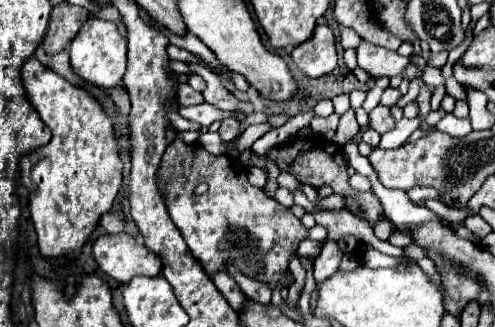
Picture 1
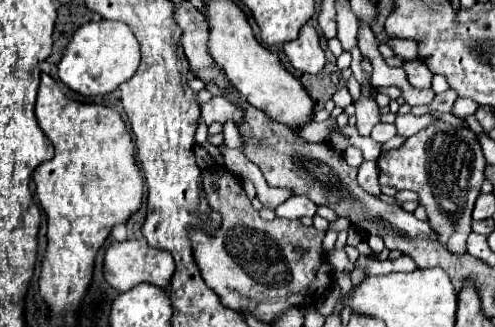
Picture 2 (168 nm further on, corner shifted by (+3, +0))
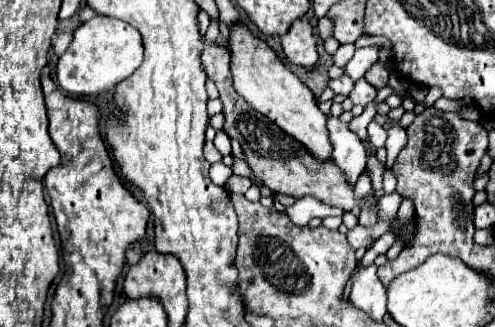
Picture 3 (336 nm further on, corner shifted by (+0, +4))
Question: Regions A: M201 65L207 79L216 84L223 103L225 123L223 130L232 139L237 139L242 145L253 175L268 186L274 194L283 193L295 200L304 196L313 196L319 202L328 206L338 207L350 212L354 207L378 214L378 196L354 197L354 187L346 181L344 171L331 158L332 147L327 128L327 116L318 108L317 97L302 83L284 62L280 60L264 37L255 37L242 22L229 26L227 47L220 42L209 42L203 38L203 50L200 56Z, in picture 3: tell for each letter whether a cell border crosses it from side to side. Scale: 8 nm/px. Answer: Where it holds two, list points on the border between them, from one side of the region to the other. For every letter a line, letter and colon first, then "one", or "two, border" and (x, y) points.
A: two, border (227, 47), (229, 71), (235, 90), (255, 110), (295, 138), (316, 159), (330, 158)

